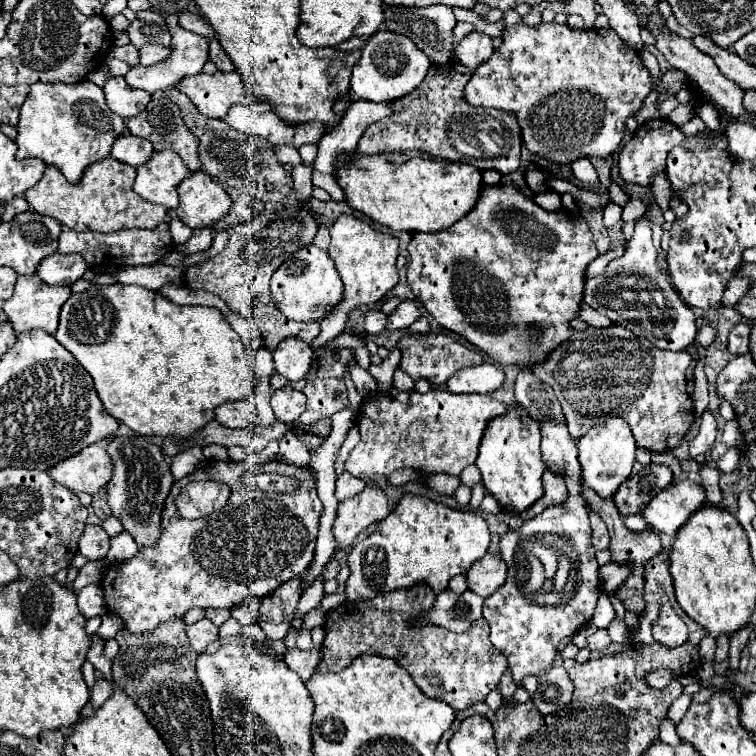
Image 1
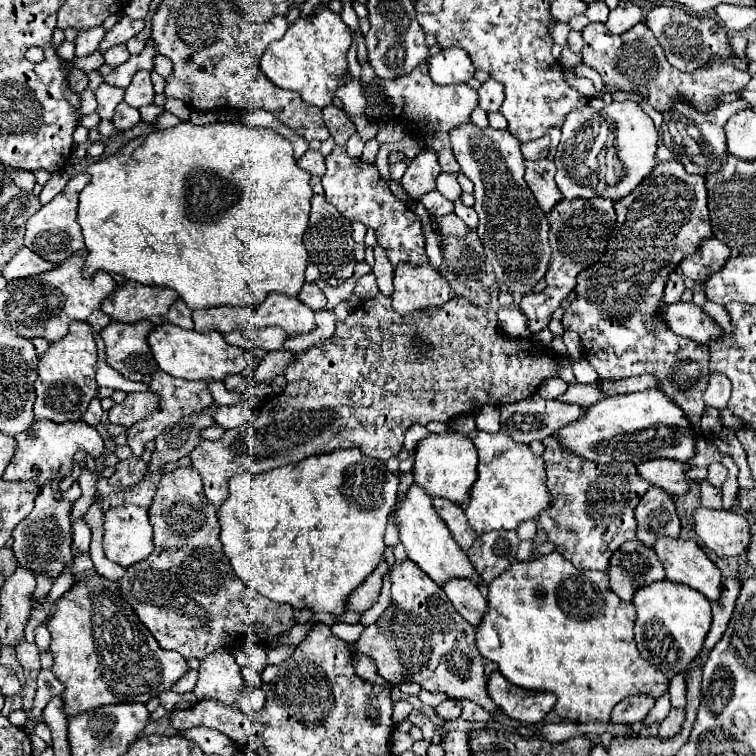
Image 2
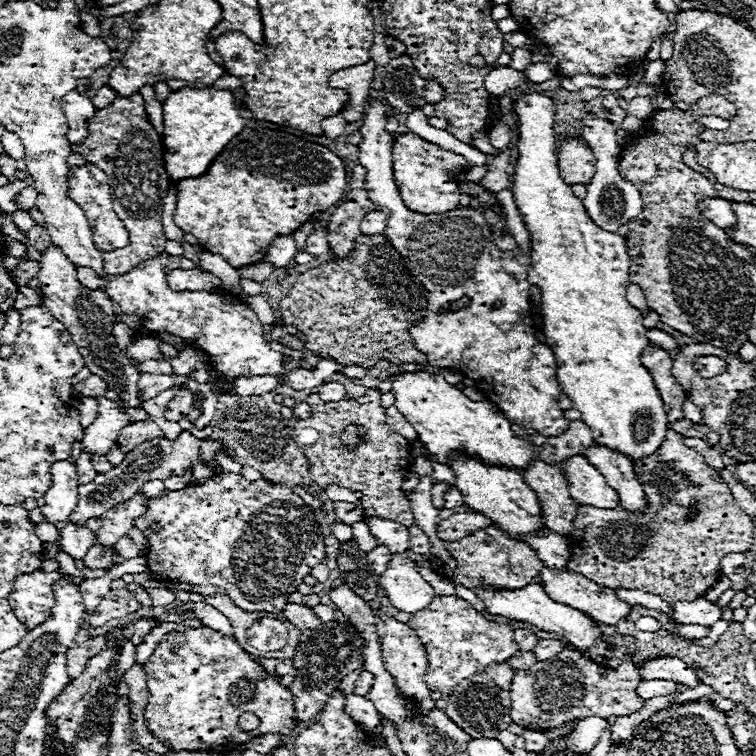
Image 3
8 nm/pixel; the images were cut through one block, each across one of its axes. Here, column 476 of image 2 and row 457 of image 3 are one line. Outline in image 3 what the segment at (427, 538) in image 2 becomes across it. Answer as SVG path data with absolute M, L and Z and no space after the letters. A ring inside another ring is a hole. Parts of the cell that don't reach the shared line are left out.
M584 456L570 458L562 472L570 482L568 490L572 498L576 498L580 504L590 504L596 508L618 508L618 492L606 484L604 476Z

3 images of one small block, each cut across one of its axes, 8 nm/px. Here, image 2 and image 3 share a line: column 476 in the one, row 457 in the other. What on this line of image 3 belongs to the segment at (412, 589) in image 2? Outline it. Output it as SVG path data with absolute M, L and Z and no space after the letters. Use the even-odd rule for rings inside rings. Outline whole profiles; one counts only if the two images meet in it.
M668 430L664 446L652 458L634 460L636 474L640 474L640 482L644 482L644 492L648 494L648 510L644 514L632 514L618 506L616 510L600 510L588 504L580 504L576 516L576 530L566 540L570 542L572 560L568 562L568 570L584 574L588 580L596 582L598 586L608 588L628 588L628 590L642 590L660 596L662 600L676 604L676 602L690 602L692 598L704 596L718 578L720 578L720 560L732 552L746 552L752 548L754 540L754 518L744 514L740 506L734 502L728 484L720 478L720 474L710 468L704 458L686 448L682 444L684 436ZM698 502L698 516L694 520L686 520L688 506Z

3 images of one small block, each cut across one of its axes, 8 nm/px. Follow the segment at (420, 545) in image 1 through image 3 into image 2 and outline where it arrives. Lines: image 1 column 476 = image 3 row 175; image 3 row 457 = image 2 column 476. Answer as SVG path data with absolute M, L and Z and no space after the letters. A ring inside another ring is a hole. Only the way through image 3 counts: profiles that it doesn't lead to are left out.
M552 552L540 558L530 558L524 562L514 562L514 568L502 572L498 578L492 580L492 584L488 584L488 608L486 614L482 616L482 622L476 628L476 646L480 650L480 654L486 660L492 660L498 664L500 672L504 674L506 680L510 680L512 684L526 688L526 690L546 690L546 692L554 692L556 694L556 706L554 710L558 712L560 718L568 718L568 720L576 720L576 722L602 722L602 724L610 724L610 714L612 708L634 694L652 694L654 698L660 698L664 694L664 690L668 688L668 678L658 672L654 666L650 666L638 652L636 642L634 642L634 608L628 602L622 602L608 586L608 572L596 572L596 570L588 570L588 572L580 572L576 570L560 552ZM538 588L542 588L542 596L538 594Z

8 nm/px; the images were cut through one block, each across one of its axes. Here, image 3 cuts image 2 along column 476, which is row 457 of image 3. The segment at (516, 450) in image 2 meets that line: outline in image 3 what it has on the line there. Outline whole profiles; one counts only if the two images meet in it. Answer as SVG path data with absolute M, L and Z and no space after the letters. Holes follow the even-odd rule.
M398 374L392 380L392 394L396 396L394 406L404 414L404 418L408 418L408 422L418 432L418 440L424 442L430 456L440 464L448 464L450 452L478 456L488 466L504 466L514 470L524 470L534 460L532 444L512 432L510 422L496 404L486 400L472 402L438 374Z

